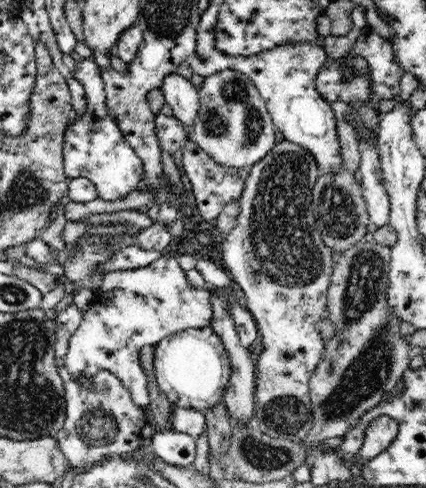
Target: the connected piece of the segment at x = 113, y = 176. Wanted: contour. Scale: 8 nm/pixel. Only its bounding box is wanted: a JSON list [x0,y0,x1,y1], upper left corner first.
[63,58,144,201]

